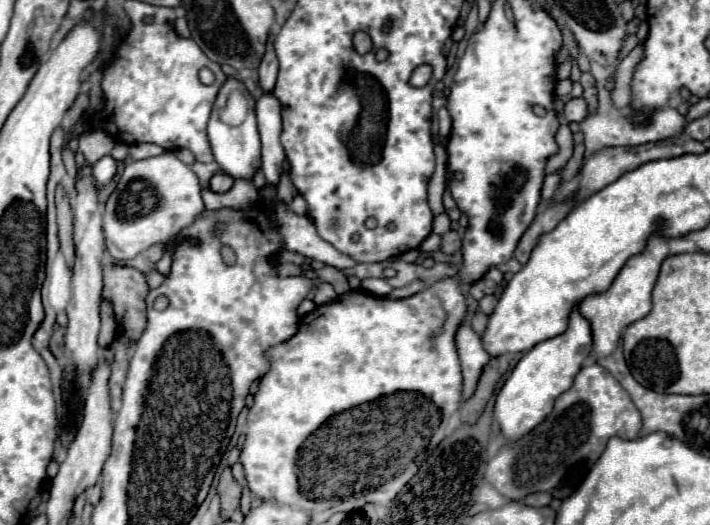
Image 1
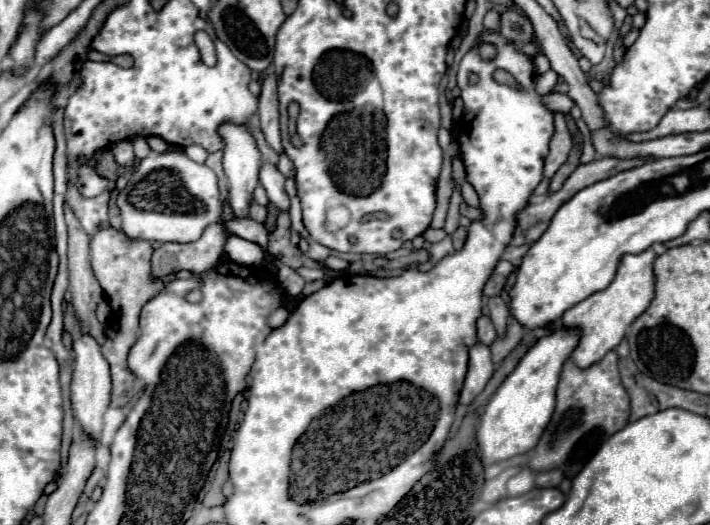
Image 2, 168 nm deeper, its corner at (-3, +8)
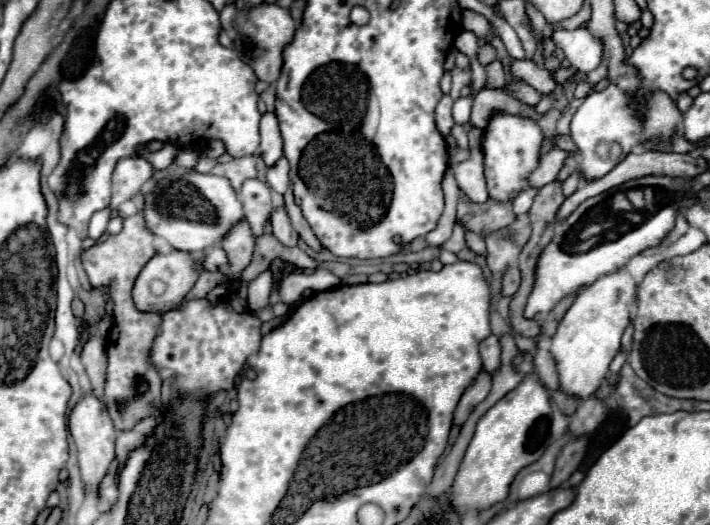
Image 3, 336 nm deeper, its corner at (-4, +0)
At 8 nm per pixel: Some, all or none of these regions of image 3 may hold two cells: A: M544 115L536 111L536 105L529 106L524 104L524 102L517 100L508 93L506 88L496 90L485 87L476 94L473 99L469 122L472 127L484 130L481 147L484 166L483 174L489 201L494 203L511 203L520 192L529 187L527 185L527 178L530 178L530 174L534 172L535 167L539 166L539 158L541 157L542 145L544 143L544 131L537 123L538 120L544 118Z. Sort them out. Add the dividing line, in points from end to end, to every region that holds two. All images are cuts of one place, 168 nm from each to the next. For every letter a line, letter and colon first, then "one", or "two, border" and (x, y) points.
A: two, border (536, 121), (530, 117), (496, 110), (489, 117), (483, 129)

